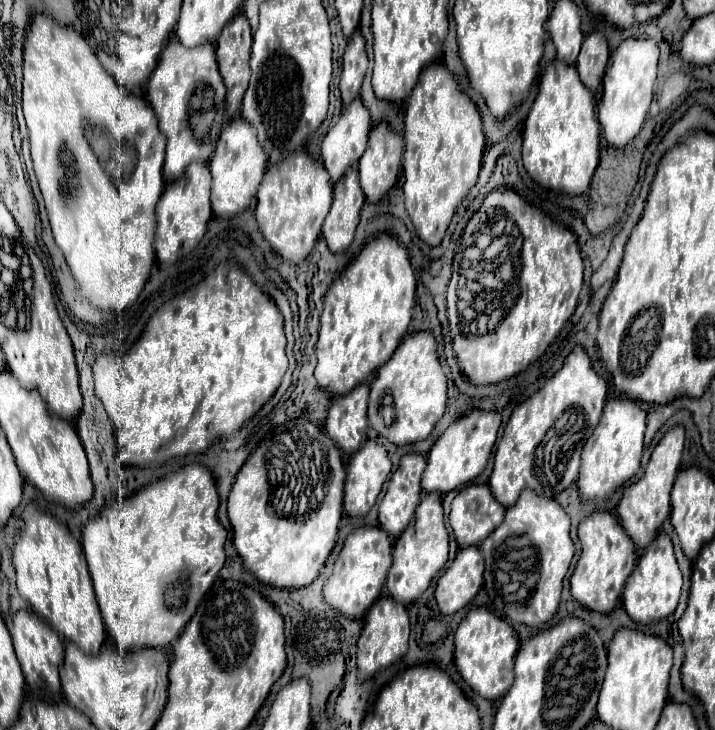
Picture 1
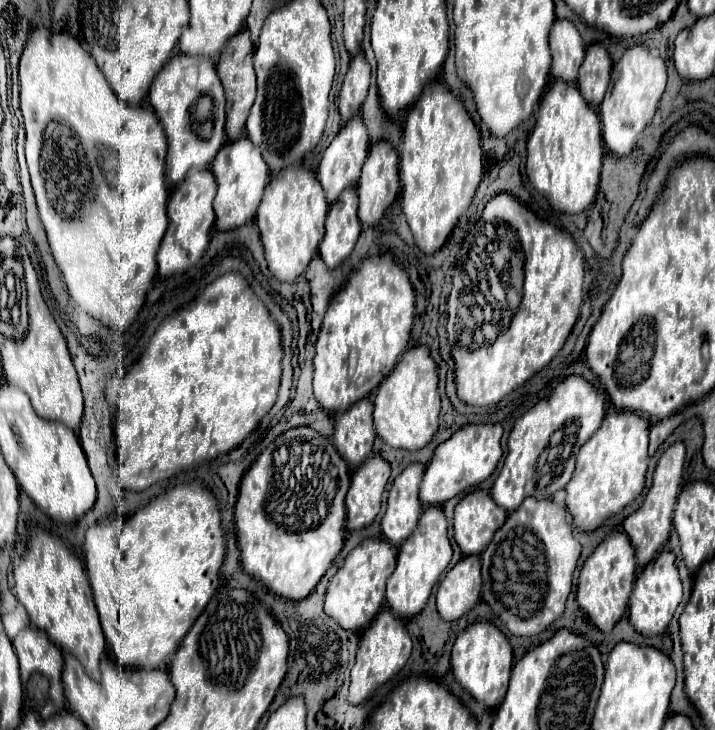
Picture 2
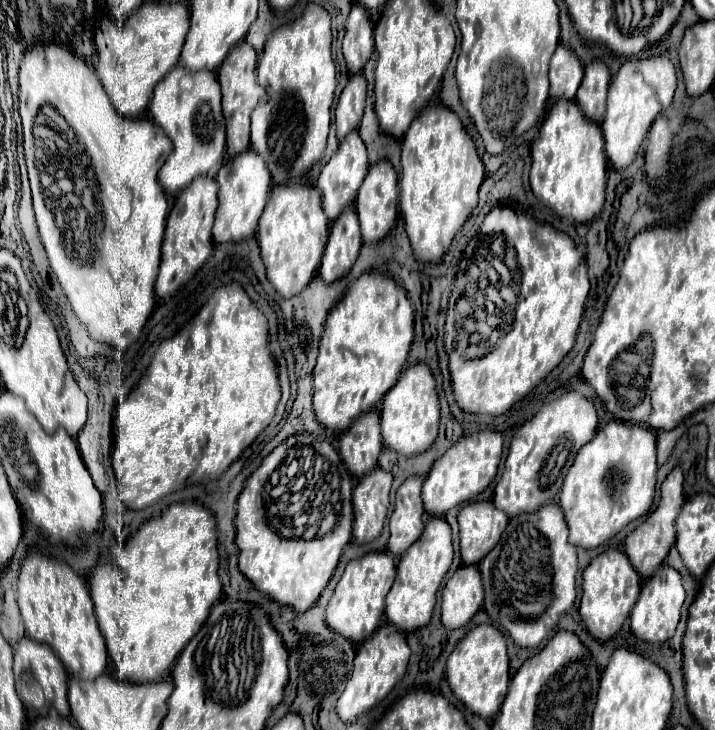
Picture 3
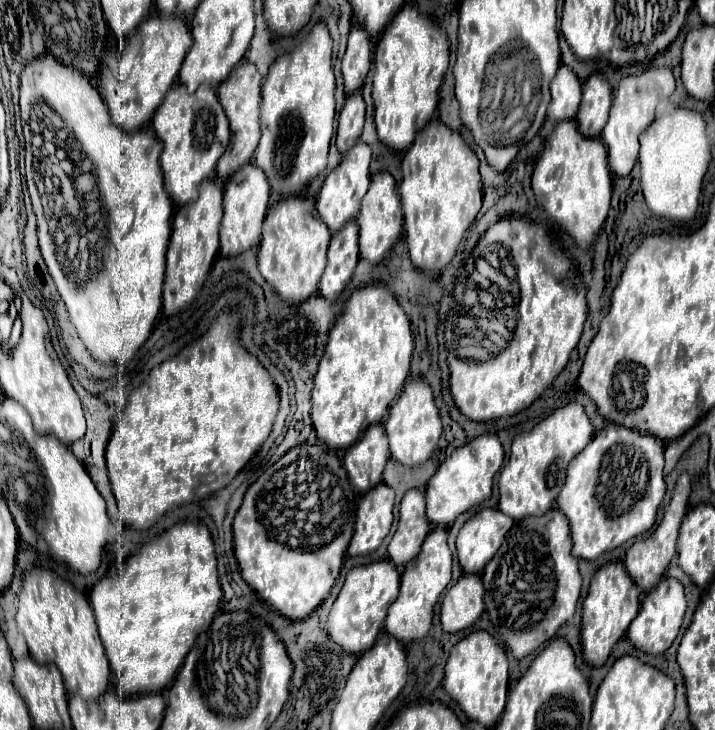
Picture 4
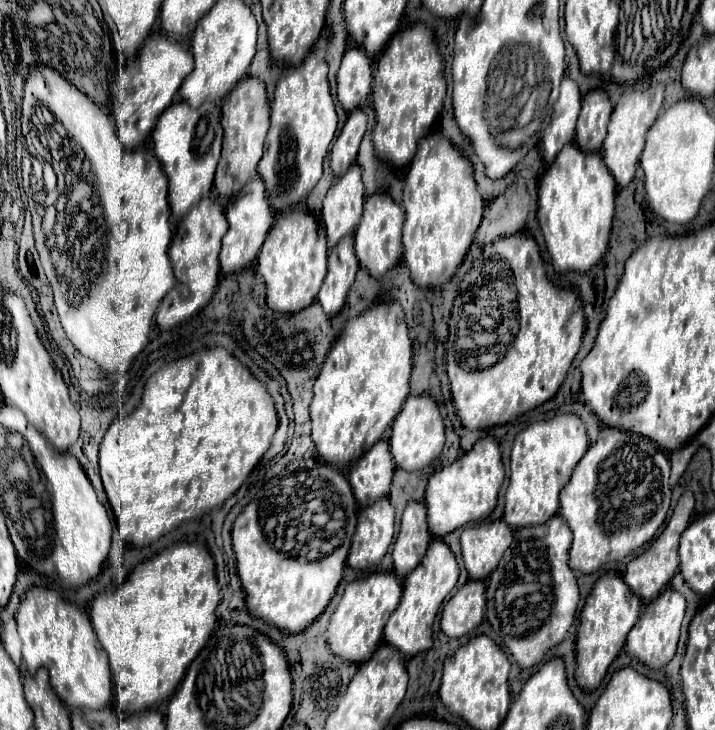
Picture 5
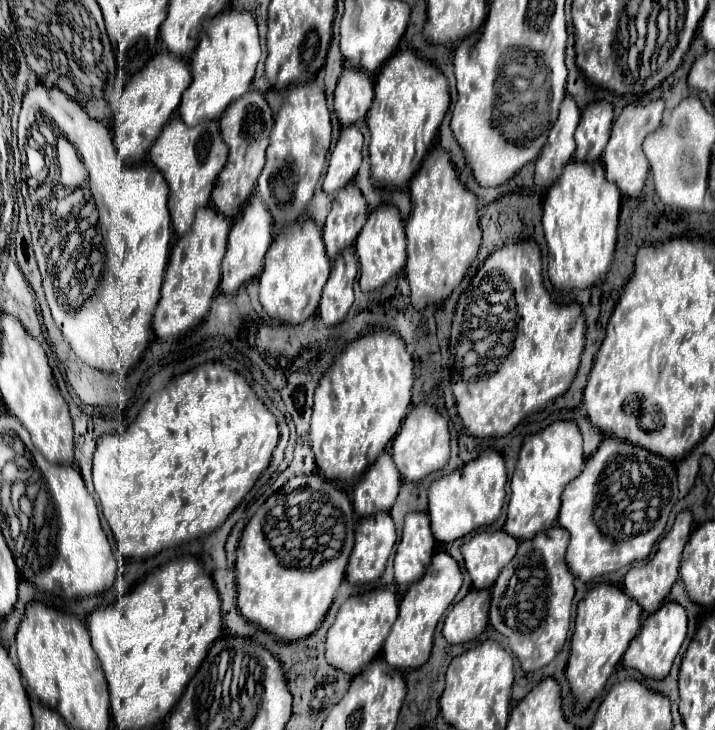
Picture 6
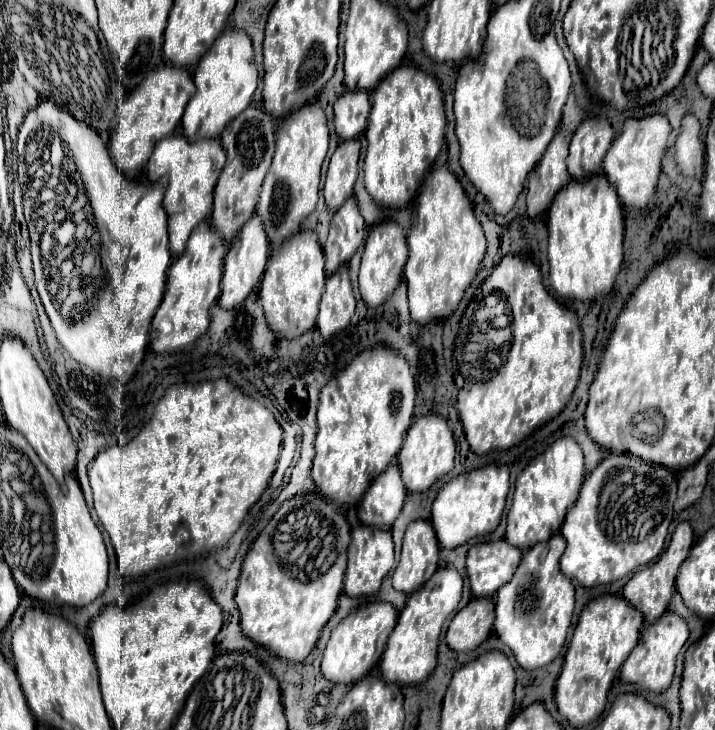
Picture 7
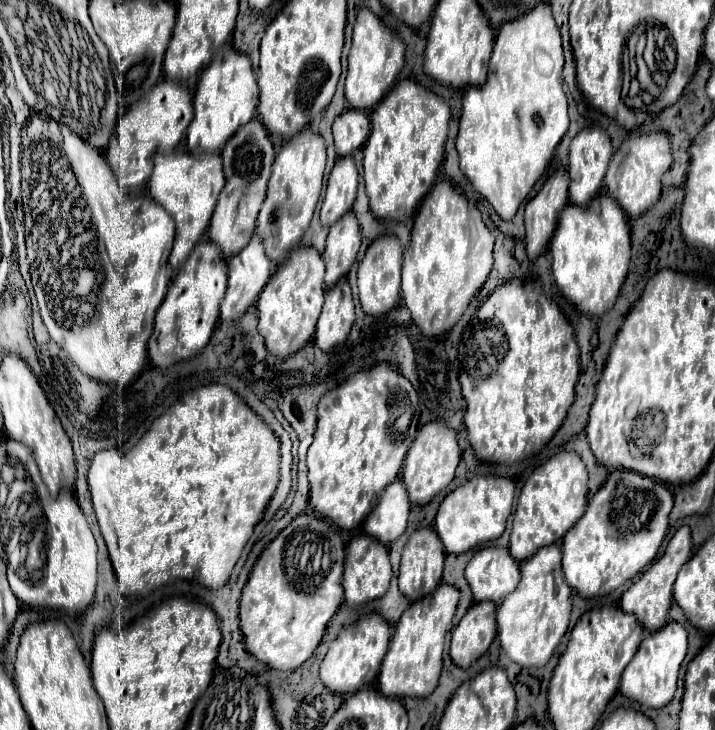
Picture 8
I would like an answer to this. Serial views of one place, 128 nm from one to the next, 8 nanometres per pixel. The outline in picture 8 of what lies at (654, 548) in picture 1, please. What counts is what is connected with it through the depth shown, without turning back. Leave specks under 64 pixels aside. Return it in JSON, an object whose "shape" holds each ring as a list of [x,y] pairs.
{"shape":[[[668,622],[664,628],[648,634],[642,644],[638,646],[638,652],[634,654],[632,662],[626,666],[622,680],[620,680],[620,692],[640,704],[646,704],[650,708],[660,708],[668,704],[676,692],[678,682],[678,668],[686,656],[688,642],[686,642],[686,630],[678,622]]]}

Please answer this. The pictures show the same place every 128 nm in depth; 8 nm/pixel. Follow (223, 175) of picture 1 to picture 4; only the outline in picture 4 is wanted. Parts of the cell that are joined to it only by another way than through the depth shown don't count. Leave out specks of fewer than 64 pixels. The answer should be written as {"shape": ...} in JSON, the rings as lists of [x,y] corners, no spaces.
{"shape":[[[254,162],[244,164],[224,182],[224,216],[220,222],[220,254],[244,252],[260,242],[262,220],[270,204],[270,184],[262,168]]]}

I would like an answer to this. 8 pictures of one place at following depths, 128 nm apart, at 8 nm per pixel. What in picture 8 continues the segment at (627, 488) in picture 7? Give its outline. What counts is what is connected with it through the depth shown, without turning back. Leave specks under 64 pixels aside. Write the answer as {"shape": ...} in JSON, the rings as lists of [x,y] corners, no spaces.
{"shape":[[[612,470],[588,500],[584,516],[562,538],[562,570],[568,586],[582,598],[592,598],[616,590],[642,572],[660,550],[672,506],[668,484],[634,470]]]}

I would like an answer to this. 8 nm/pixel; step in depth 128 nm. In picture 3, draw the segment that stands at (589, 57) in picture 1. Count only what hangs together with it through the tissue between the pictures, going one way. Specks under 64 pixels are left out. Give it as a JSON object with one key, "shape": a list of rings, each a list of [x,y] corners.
{"shape":[[[592,60],[584,68],[584,78],[576,92],[576,102],[590,120],[600,122],[604,118],[608,84],[610,84],[608,66],[602,60]]]}

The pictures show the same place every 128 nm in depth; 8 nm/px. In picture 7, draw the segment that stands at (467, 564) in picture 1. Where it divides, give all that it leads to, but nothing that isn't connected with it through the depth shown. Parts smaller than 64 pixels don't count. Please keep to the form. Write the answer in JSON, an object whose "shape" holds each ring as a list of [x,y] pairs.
{"shape":[[[474,596],[452,618],[446,632],[446,642],[452,650],[470,652],[488,638],[492,622],[494,622],[494,600]]]}

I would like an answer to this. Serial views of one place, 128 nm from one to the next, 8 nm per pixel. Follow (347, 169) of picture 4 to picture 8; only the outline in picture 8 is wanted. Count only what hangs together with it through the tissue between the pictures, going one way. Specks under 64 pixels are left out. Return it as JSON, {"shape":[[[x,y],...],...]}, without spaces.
{"shape":[[[346,212],[336,224],[330,226],[330,234],[326,238],[326,250],[322,260],[326,264],[324,290],[330,290],[342,276],[348,274],[360,250],[360,224],[354,212]]]}

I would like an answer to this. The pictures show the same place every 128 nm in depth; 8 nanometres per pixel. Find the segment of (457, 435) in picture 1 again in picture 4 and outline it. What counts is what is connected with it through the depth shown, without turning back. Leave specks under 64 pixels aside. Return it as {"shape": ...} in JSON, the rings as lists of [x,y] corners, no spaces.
{"shape":[[[482,434],[456,448],[428,480],[426,486],[426,516],[436,526],[450,526],[458,514],[490,498],[494,476],[504,462],[504,450],[496,434]]]}

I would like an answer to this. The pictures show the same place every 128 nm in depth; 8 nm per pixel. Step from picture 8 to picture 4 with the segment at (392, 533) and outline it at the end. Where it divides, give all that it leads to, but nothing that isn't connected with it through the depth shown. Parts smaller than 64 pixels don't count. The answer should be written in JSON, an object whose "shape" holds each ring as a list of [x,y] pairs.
{"shape":[[[372,424],[356,444],[346,448],[344,468],[350,484],[364,494],[368,488],[382,482],[382,470],[388,456],[390,450],[384,428],[380,424]]]}

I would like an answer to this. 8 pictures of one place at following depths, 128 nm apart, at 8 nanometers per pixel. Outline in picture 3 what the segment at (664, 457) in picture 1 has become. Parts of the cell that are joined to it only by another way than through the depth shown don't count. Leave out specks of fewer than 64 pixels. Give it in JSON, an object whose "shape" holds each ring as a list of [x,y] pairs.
{"shape":[[[676,464],[672,468],[672,472],[666,476],[666,480],[662,482],[662,490],[660,490],[660,504],[654,512],[648,514],[648,518],[632,532],[628,534],[628,538],[624,540],[624,550],[628,548],[628,558],[632,562],[632,566],[636,568],[636,572],[642,576],[642,578],[648,578],[652,576],[652,572],[656,572],[656,568],[664,562],[664,558],[668,556],[668,550],[670,546],[674,544],[674,538],[676,538],[676,526],[674,526],[674,520],[684,504],[684,476],[682,476],[682,468],[680,464]]]}

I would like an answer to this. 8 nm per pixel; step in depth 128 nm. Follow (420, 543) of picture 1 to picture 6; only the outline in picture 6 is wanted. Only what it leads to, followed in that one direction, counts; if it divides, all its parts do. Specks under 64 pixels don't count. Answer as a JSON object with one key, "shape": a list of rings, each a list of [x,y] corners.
{"shape":[[[438,550],[432,556],[432,564],[426,568],[424,576],[420,580],[416,580],[414,584],[410,584],[410,588],[406,590],[406,594],[400,602],[398,618],[384,642],[384,660],[392,668],[398,668],[398,670],[418,668],[428,660],[430,650],[432,650],[434,628],[436,628],[440,616],[446,612],[446,608],[456,598],[460,586],[462,586],[462,572],[460,572],[456,560],[448,552]]]}

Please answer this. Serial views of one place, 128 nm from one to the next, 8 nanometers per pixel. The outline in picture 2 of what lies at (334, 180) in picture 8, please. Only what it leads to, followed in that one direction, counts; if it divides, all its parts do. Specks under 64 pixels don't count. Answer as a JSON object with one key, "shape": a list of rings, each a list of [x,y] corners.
{"shape":[[[356,54],[356,58],[352,58],[350,68],[344,76],[342,82],[342,90],[338,96],[338,110],[340,110],[340,118],[342,124],[360,110],[366,92],[368,92],[368,80],[370,80],[370,64],[366,62],[364,54]]]}

